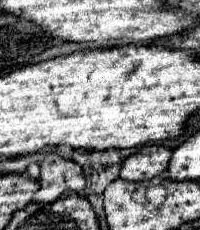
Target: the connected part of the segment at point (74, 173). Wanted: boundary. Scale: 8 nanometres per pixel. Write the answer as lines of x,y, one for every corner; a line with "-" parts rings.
56,152
46,154
40,164
40,190
34,196
34,202
50,204
66,192
82,192
84,190
84,174
82,168
58,156

